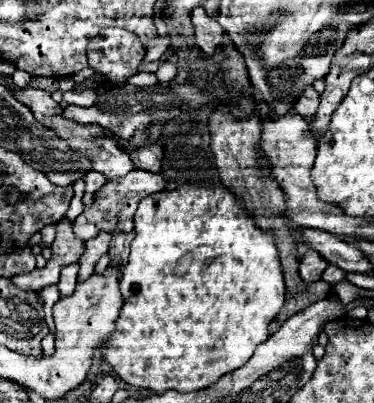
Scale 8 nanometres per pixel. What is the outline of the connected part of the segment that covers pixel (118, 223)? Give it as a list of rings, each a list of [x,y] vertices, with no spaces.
[[[142,169],[130,171],[124,179],[108,181],[98,193],[94,193],[92,205],[84,207],[84,211],[74,219],[74,223],[72,223],[74,235],[80,241],[88,241],[88,239],[94,239],[100,231],[106,231],[110,235],[112,233],[130,233],[132,231],[132,217],[136,213],[140,199],[150,193],[162,191],[162,189],[166,189],[165,179],[162,179],[158,173],[148,173]]]

